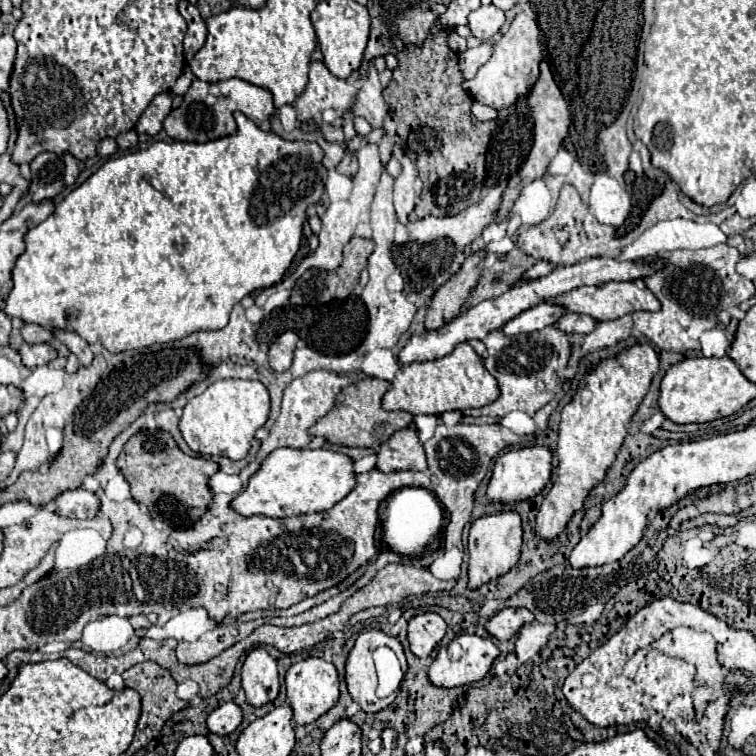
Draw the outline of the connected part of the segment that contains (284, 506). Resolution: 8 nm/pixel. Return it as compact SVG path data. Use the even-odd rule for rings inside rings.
M280 448L274 450L250 476L246 490L242 490L232 500L232 510L240 516L268 516L268 518L288 518L312 512L330 510L336 502L350 494L354 488L352 460L340 452L318 448L318 450L294 450Z

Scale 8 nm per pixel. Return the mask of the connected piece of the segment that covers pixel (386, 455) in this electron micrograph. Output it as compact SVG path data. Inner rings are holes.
M406 426L394 432L378 450L376 466L382 472L394 470L426 470L424 448L418 440L416 428Z

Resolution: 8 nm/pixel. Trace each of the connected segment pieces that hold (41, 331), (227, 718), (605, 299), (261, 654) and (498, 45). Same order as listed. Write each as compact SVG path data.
M22 324L22 338L26 342L32 344L40 344L40 342L50 342L54 338L54 334L48 328L42 328L40 324Z
M224 702L220 704L216 710L210 712L210 716L206 718L208 730L220 736L226 736L230 732L234 732L242 722L242 712L234 702Z
M604 282L598 286L582 286L582 288L576 288L566 294L550 298L548 304L562 306L566 312L588 314L596 322L616 320L616 318L622 318L624 314L630 314L634 310L658 310L660 308L660 302L656 300L656 296L646 286L640 288L636 282Z
M254 648L248 652L242 664L242 688L246 692L246 702L256 708L278 696L280 680L276 660L264 648Z
M524 12L516 14L506 34L502 34L500 42L494 42L494 52L490 60L478 70L478 74L472 80L464 80L462 88L480 104L492 106L496 110L512 106L518 98L524 98L532 86L536 84L540 76L540 60L542 60L542 48L540 48L540 30L536 19Z

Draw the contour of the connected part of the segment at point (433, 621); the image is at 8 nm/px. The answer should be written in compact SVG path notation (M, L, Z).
M434 612L418 614L408 622L410 650L418 658L428 656L438 646L438 642L444 638L444 634L446 634L446 622Z

